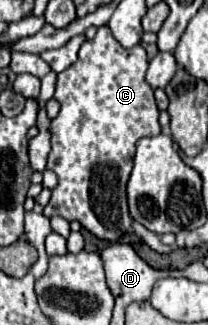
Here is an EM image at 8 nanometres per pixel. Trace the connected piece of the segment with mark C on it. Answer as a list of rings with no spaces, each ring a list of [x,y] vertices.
[[[101,27],[101,29],[97,31],[97,35],[95,35],[91,41],[85,41],[85,43],[81,45],[77,61],[75,61],[71,67],[67,67],[65,71],[61,71],[61,73],[57,75],[55,99],[61,103],[61,111],[59,111],[59,115],[51,121],[51,153],[49,153],[49,159],[47,159],[47,169],[51,169],[51,171],[57,175],[59,183],[57,183],[57,187],[53,189],[51,201],[47,203],[47,207],[45,207],[45,211],[43,211],[45,217],[51,219],[51,217],[57,215],[57,217],[67,219],[69,223],[71,223],[71,221],[79,221],[79,223],[81,223],[87,231],[91,231],[95,237],[99,237],[99,239],[103,239],[103,241],[111,241],[111,243],[113,243],[113,241],[119,241],[125,233],[129,233],[133,219],[131,219],[129,209],[127,209],[127,193],[125,193],[125,189],[127,189],[129,173],[131,173],[131,169],[133,169],[133,157],[135,157],[137,141],[143,139],[143,137],[155,137],[155,135],[161,133],[159,109],[157,109],[157,105],[155,105],[153,89],[149,89],[149,85],[147,85],[147,81],[145,81],[145,69],[147,69],[147,55],[145,55],[145,49],[143,49],[141,45],[135,45],[135,47],[131,47],[131,49],[125,49],[125,47],[121,47],[119,41],[111,35],[109,27]]]

